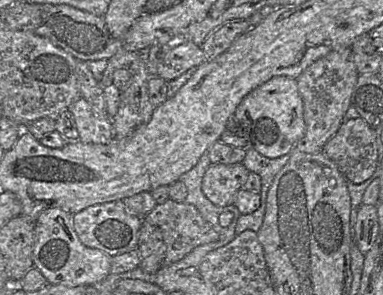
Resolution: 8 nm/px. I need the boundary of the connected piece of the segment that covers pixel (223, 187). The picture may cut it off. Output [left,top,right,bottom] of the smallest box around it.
[202,163,249,206]

